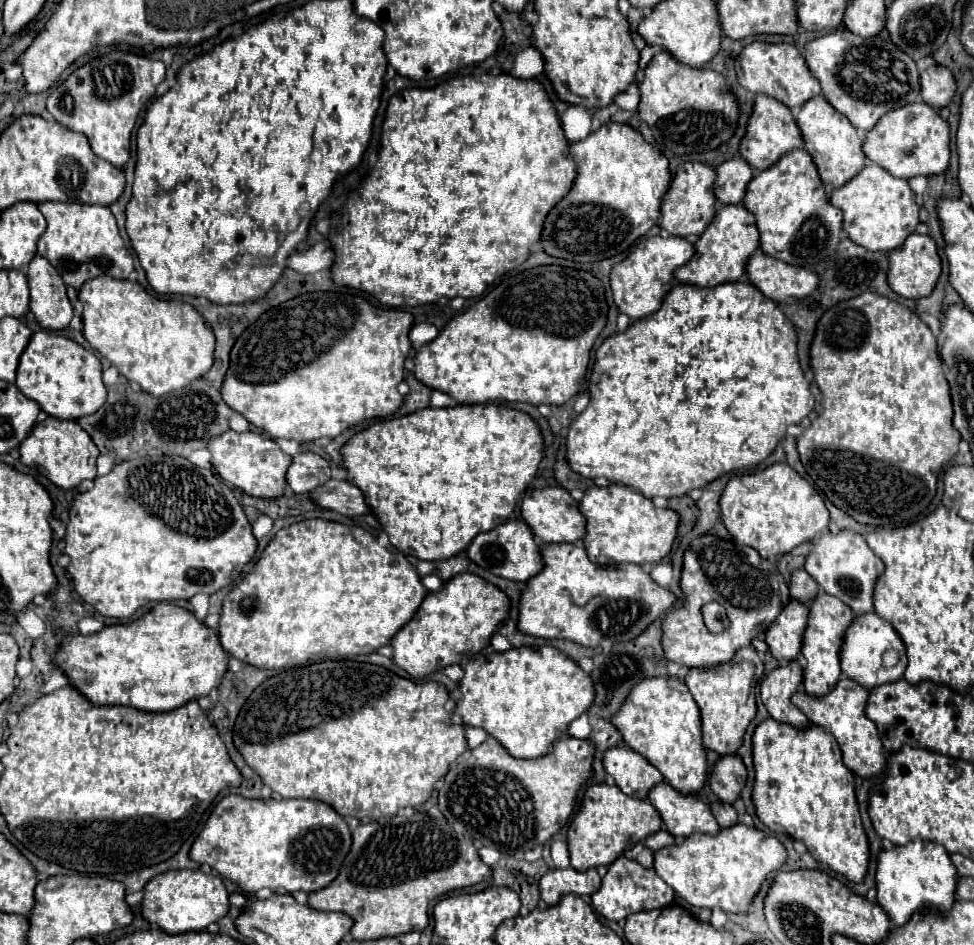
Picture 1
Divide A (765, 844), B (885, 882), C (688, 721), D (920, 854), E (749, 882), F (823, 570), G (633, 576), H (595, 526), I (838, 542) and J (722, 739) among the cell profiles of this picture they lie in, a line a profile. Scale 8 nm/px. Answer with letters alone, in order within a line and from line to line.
A E
B D
C
F I
G
H
J

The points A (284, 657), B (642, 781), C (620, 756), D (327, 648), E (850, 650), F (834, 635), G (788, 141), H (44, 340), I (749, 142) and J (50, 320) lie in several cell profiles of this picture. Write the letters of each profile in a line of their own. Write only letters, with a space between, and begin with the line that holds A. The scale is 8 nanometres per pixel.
A D
B C
E
F
G I
H
J

